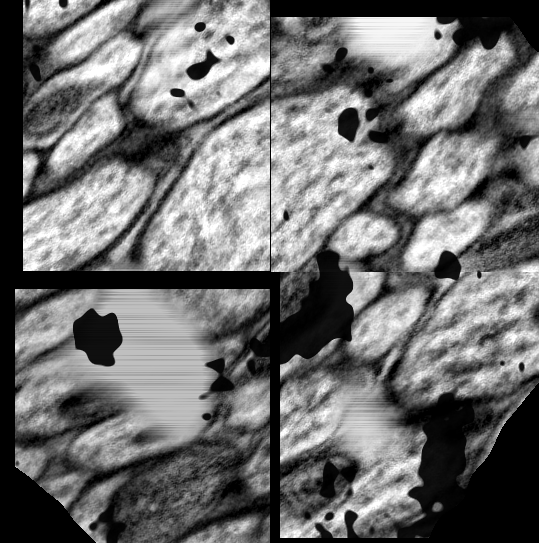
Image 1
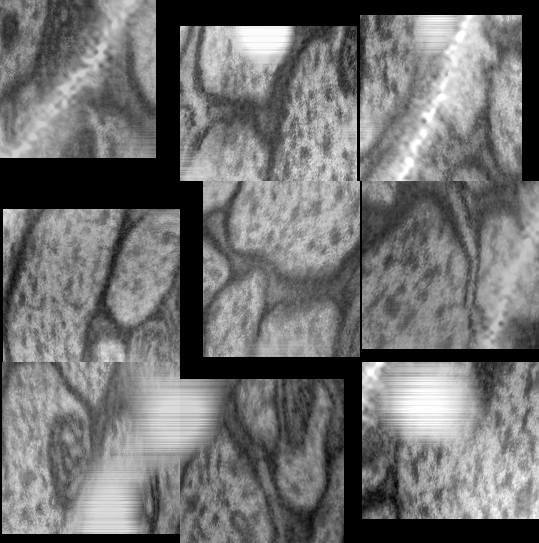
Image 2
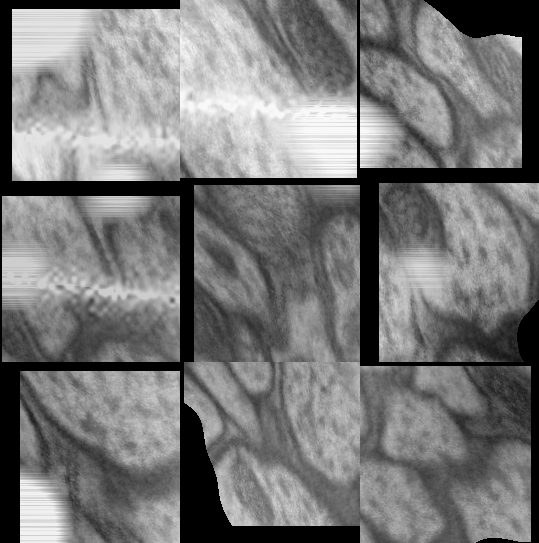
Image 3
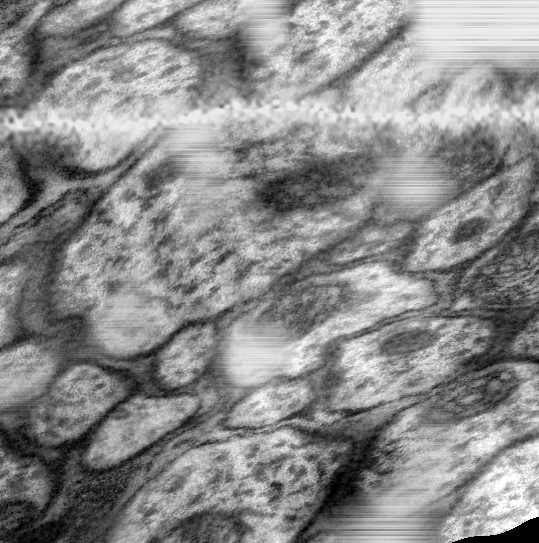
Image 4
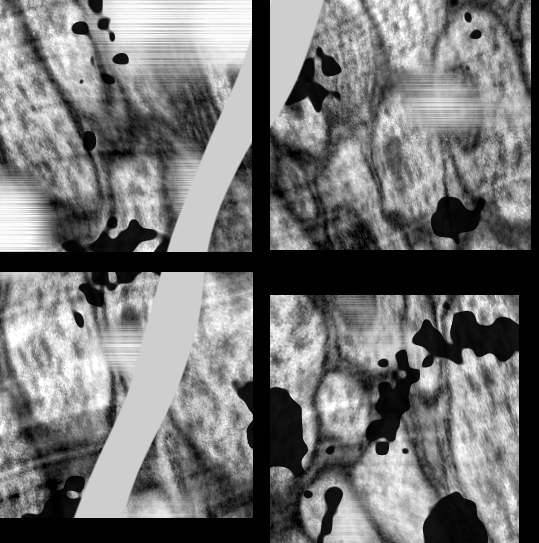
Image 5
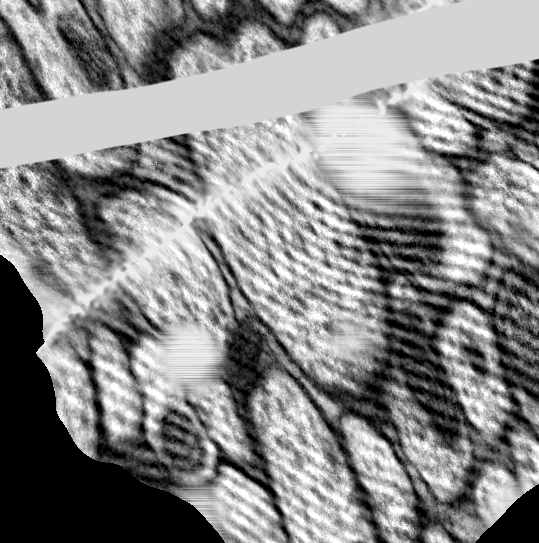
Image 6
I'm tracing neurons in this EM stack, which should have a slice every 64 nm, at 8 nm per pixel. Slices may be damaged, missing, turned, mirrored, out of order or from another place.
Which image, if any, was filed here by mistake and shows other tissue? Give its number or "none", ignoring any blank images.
none

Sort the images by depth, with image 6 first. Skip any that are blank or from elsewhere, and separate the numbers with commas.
6, 1, 3, 2, 4, 5

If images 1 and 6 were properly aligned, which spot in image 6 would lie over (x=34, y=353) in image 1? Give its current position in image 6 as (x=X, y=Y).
(x=397, y=470)

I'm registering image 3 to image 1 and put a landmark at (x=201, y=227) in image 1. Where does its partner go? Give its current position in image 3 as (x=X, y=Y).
(x=174, y=268)

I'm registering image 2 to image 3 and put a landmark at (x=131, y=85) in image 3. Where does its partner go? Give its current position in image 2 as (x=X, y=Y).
(x=424, y=338)

